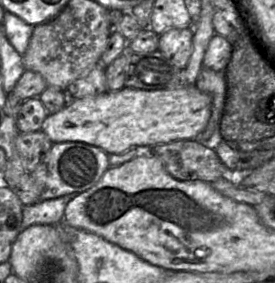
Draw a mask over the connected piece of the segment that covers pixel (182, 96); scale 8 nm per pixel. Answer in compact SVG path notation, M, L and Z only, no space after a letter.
M179 86L167 90L123 88L116 92L78 99L59 112L47 115L41 131L54 143L82 142L100 148L108 155L121 154L130 149L152 149L178 140L194 140L202 133L211 117L212 98L196 86Z

